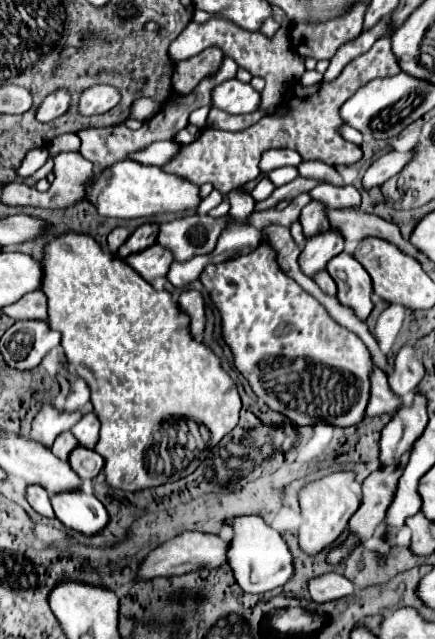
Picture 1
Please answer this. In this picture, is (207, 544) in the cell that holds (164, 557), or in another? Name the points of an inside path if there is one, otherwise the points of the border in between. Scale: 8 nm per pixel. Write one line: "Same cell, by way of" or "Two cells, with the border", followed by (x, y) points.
Same cell, by way of (185, 556)

